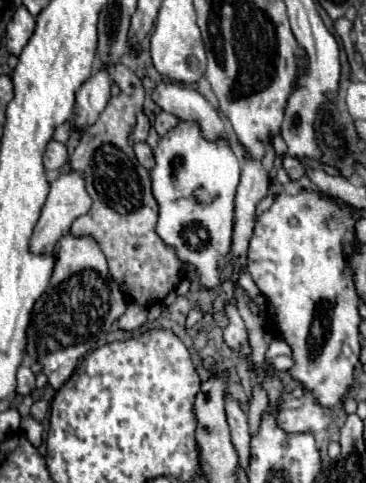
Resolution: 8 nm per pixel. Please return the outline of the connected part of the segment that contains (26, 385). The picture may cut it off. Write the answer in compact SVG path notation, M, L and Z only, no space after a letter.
M28 366L18 368L18 394L30 394L36 388L36 376Z

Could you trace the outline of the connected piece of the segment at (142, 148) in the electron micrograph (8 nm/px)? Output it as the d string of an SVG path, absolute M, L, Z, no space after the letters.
M146 142L134 144L134 152L136 152L138 162L140 162L146 170L152 170L152 168L154 168L154 154L152 154L152 148L150 148Z

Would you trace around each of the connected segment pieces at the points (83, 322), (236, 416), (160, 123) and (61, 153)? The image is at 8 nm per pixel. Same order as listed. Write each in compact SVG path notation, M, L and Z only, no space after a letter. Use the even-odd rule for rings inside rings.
M68 232L66 236L62 236L58 240L58 254L56 254L56 266L50 278L50 284L46 288L46 292L38 298L34 312L32 312L32 322L28 328L28 358L38 360L44 368L44 374L48 376L48 382L54 390L58 390L74 372L78 360L88 354L90 350L96 348L98 336L100 336L100 328L102 332L108 332L110 326L124 314L126 310L126 300L120 292L120 288L116 286L116 282L112 280L110 272L108 272L108 264L106 258L98 246L98 242L94 242L94 238L90 236L74 236L72 232Z
M228 392L224 396L226 402L226 418L232 432L232 444L236 446L236 452L240 456L240 466L246 466L250 460L250 430L244 410L240 408L238 400L232 398Z
M160 112L156 116L156 122L154 122L154 128L158 132L158 136L164 136L168 130L172 130L174 126L178 124L178 118L174 118L174 114L166 114L166 112Z
M52 140L46 146L46 152L44 152L44 166L46 166L46 170L60 170L66 164L66 160L68 160L66 144Z

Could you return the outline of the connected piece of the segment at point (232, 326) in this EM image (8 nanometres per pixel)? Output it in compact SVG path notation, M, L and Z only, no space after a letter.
M232 302L224 304L224 314L228 316L228 326L224 328L224 342L236 350L242 342L248 340L248 332L246 332L246 326L244 326L244 320L240 318L236 306Z

